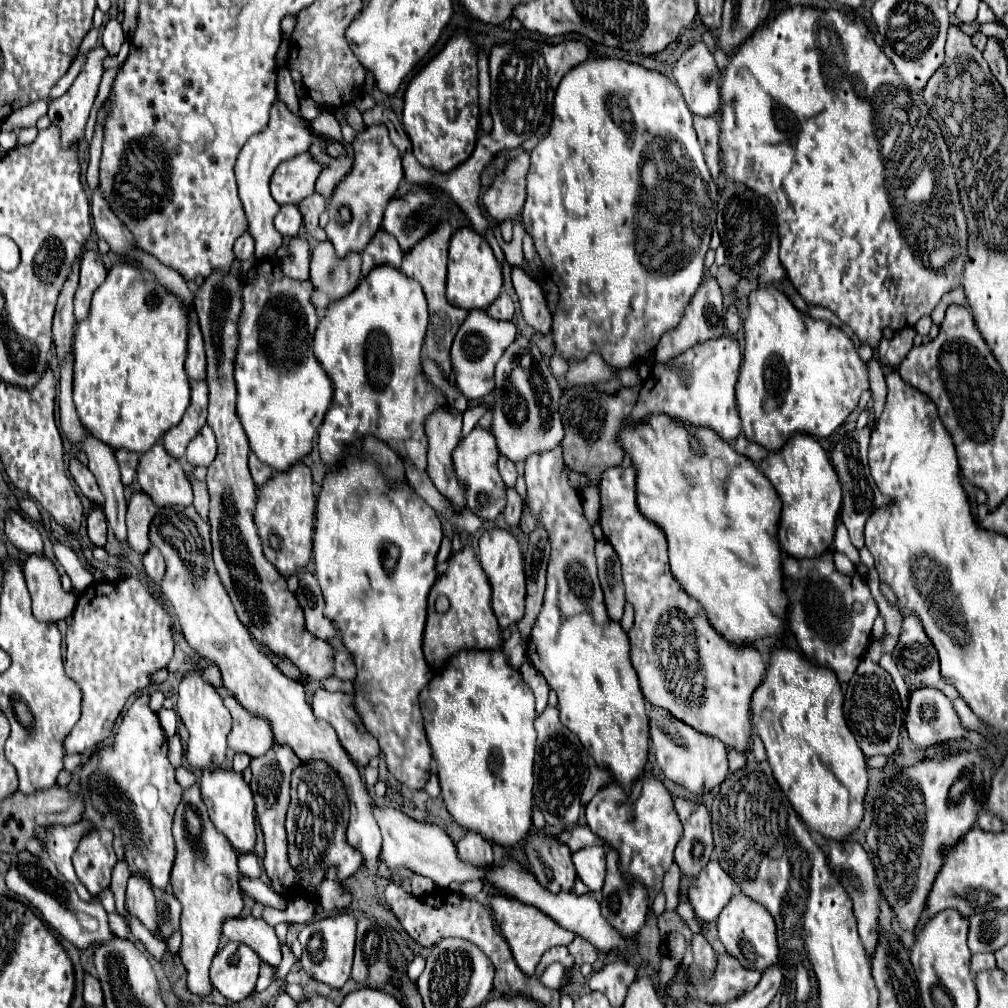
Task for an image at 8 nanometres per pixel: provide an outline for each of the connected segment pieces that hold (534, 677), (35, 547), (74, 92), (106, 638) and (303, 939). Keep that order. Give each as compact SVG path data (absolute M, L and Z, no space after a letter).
M525 660L519 670L521 670L527 686L533 690L535 700L537 700L537 712L541 714L547 708L547 696L549 696L549 686L547 686L545 678L541 676L541 672L537 672L533 668L533 664L529 664L529 660Z
M9 508L5 518L5 534L7 538L25 554L41 554L43 542L33 524L29 524L17 510Z
M95 48L95 50L91 50L83 72L75 78L73 86L71 86L61 98L53 100L53 104L49 106L49 114L47 114L47 116L49 116L49 120L51 120L53 124L57 124L59 132L61 132L61 142L63 142L61 146L63 146L65 150L71 150L73 146L79 146L79 144L81 144L81 138L83 138L83 134L85 134L85 124L87 124L87 120L89 120L93 102L95 102L97 92L99 92L101 76L103 76L103 72L105 72L103 62L105 62L107 56L109 56L109 54L107 54L105 48Z
M127 576L125 580L117 582L101 582L93 584L85 590L79 598L75 614L71 618L71 626L67 628L67 658L65 658L65 672L73 678L81 692L81 718L73 726L73 730L65 736L65 754L83 754L87 750L95 750L109 734L119 718L127 698L143 688L147 688L149 674L155 670L163 670L171 656L173 656L173 634L171 634L171 618L163 604L159 604L153 596L149 596L145 584L137 576Z
M351 912L345 914L337 914L337 916L327 916L323 920L311 922L307 924L301 932L299 932L299 942L303 946L307 946L307 942L311 940L313 934L321 934L323 940L323 960L321 962L313 962L311 958L303 960L303 968L307 974L311 974L317 982L329 984L333 988L341 988L349 978L351 978L351 966L353 966L353 956L355 956L355 928L357 928L357 920Z

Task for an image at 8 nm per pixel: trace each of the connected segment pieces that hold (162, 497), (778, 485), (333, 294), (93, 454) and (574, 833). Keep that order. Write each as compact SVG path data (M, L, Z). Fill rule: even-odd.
M161 442L153 444L153 448L141 456L137 478L141 490L149 494L157 506L193 504L193 490L181 462L175 456L169 456Z
M809 434L791 436L783 448L767 454L761 462L761 472L779 492L783 502L777 524L781 548L795 558L821 556L833 542L835 518L841 506L841 486L821 444Z
M329 240L319 242L311 254L311 282L315 286L313 304L323 316L329 302L349 294L361 278L361 254L353 252L337 258Z
M89 436L83 444L75 444L77 450L87 452L89 456L89 470L97 478L101 494L105 496L105 516L109 526L115 532L115 538L121 544L127 544L127 526L125 526L125 486L121 484L121 474L113 450L101 444L97 438Z
M575 826L573 830L559 834L559 840L565 842L571 848L571 852L577 852L577 848L585 848L585 846L597 846L597 844L607 846L607 842L599 840L597 834L593 834L587 826Z

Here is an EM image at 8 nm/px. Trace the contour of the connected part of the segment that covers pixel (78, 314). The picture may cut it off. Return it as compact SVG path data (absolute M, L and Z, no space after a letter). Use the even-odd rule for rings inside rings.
M87 250L81 258L81 270L79 270L79 286L75 292L75 320L81 322L89 316L91 296L93 292L103 284L107 276L107 268L95 250Z

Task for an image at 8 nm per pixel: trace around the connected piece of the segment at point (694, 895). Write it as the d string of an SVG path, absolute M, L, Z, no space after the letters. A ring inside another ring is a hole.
M711 860L689 888L689 900L695 916L703 922L717 920L721 908L733 896L733 880L717 860Z

